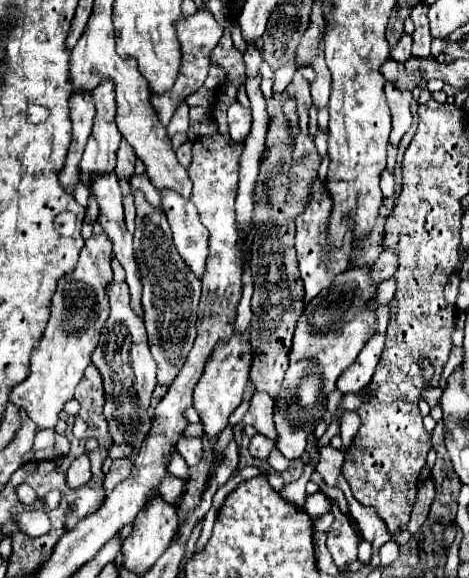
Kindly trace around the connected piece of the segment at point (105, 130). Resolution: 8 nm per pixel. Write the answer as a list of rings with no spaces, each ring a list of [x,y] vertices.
[[[102,80],[90,96],[96,106],[92,134],[88,136],[88,144],[82,156],[80,172],[84,174],[82,182],[88,186],[92,174],[110,172],[116,166],[116,150],[120,146],[122,134],[116,126],[116,100],[114,100],[114,82]]]

